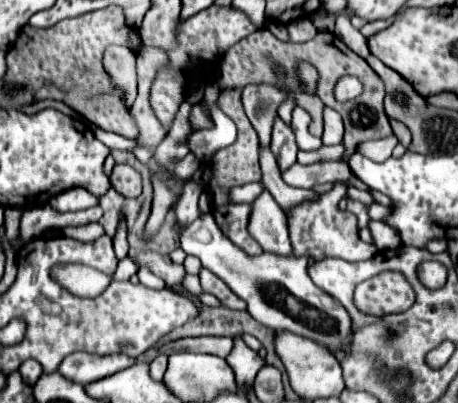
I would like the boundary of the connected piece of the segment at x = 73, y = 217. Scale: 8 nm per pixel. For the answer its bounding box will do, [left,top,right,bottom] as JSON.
[20,204,102,242]

